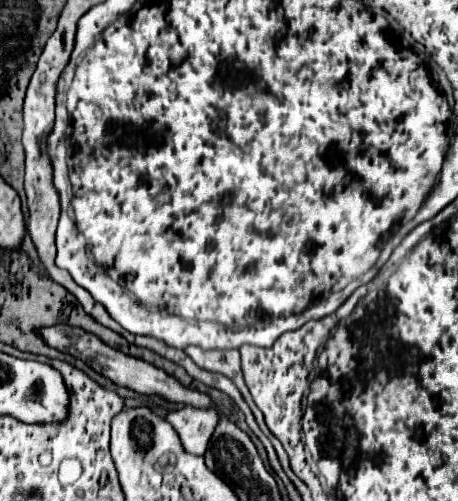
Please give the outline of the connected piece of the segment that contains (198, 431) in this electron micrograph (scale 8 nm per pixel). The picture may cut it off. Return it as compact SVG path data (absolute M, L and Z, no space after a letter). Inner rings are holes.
M183 408L171 414L173 428L183 442L183 448L195 456L203 456L207 452L213 428L219 420L221 416L215 408Z

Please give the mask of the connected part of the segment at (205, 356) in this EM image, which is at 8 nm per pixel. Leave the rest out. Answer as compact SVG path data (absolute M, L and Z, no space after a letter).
M189 346L187 348L187 356L193 358L195 364L199 364L203 370L209 372L219 372L229 376L235 386L239 388L239 392L243 394L245 402L249 404L249 408L255 406L245 382L243 382L243 374L241 374L241 360L239 360L239 350L203 350L197 346Z

